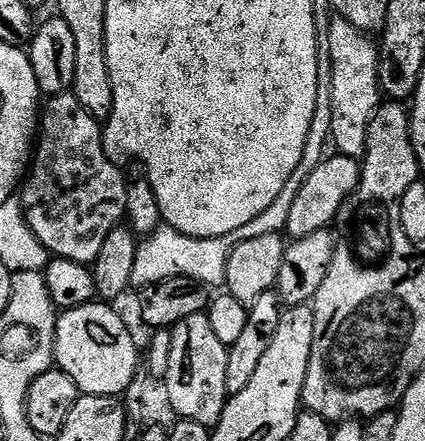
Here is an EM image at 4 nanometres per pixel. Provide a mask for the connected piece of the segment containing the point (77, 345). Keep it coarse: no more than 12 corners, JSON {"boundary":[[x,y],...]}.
{"boundary":[[115,306],[56,320],[55,366],[81,395],[120,397],[142,351]]}

